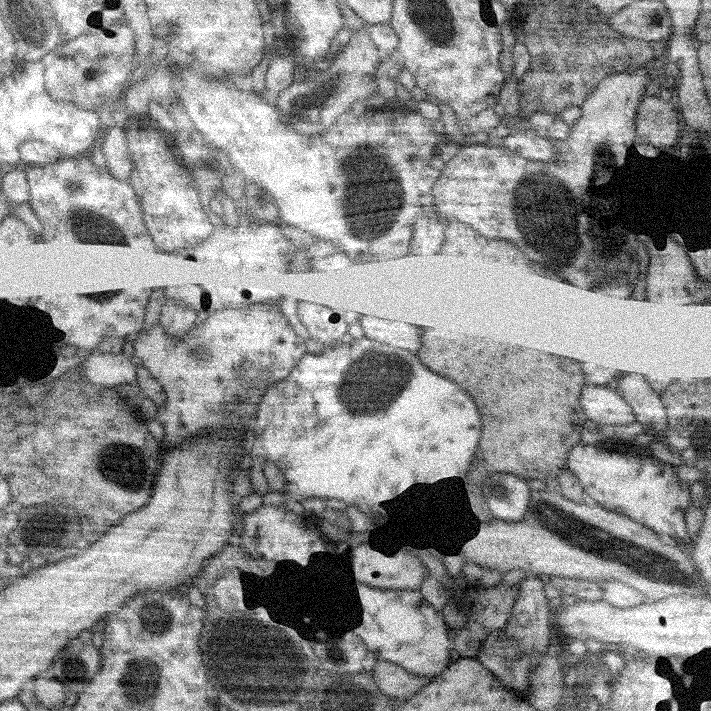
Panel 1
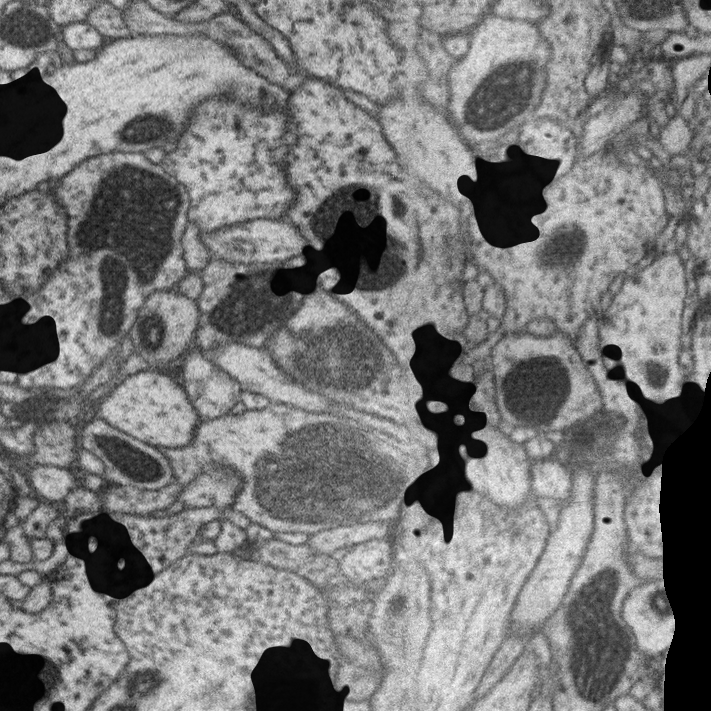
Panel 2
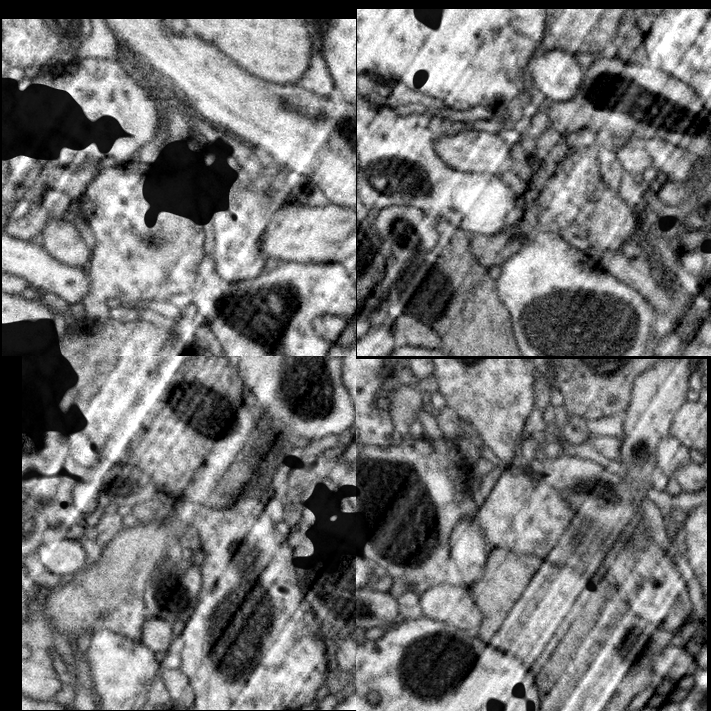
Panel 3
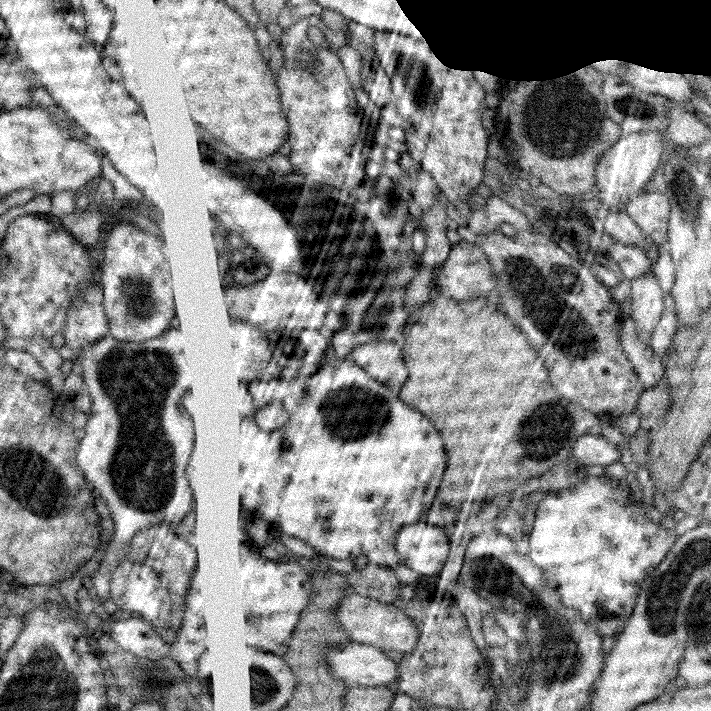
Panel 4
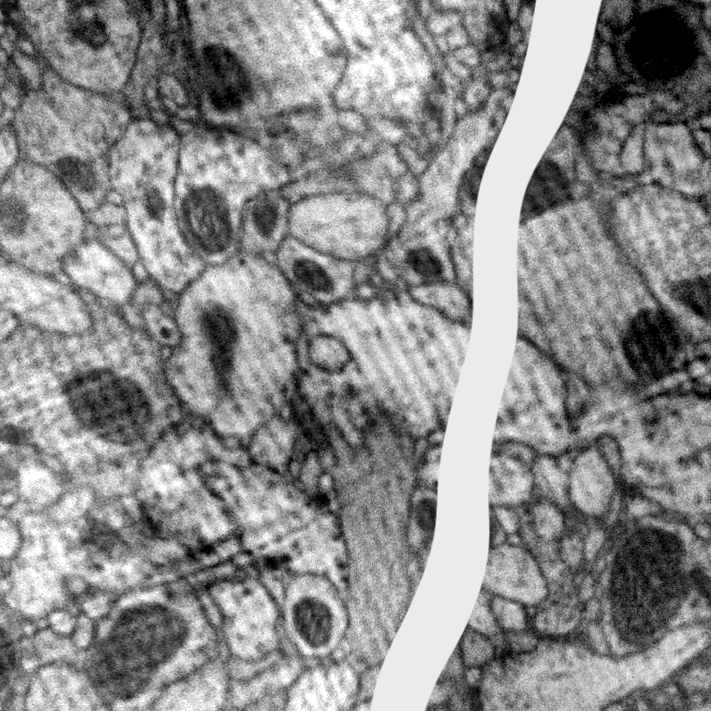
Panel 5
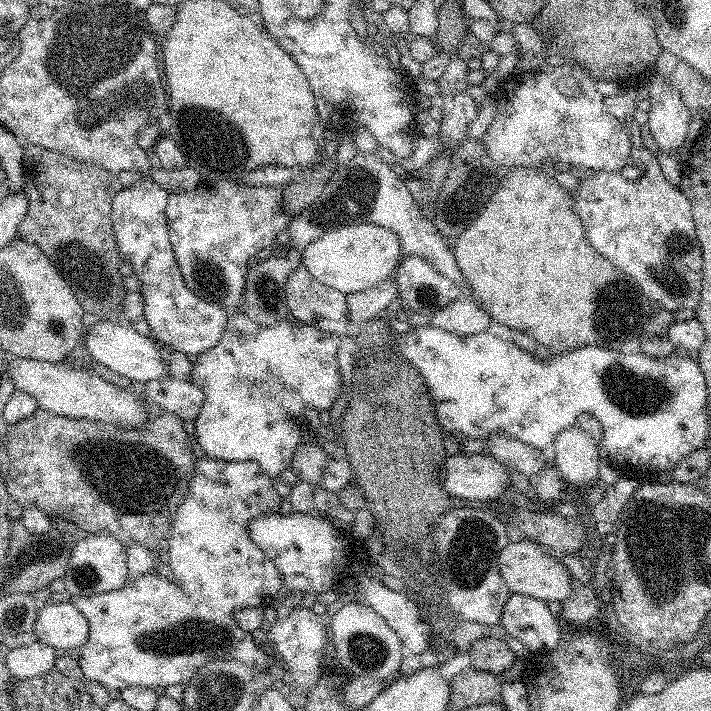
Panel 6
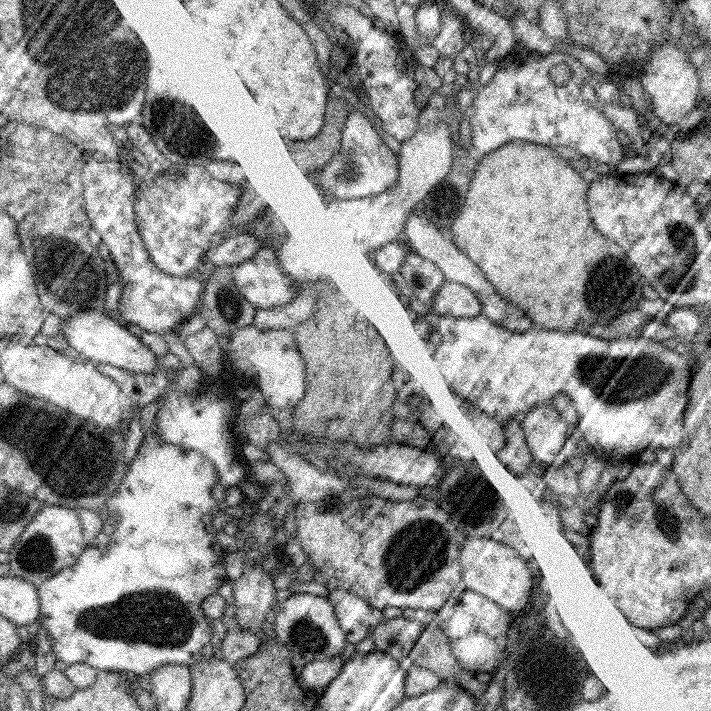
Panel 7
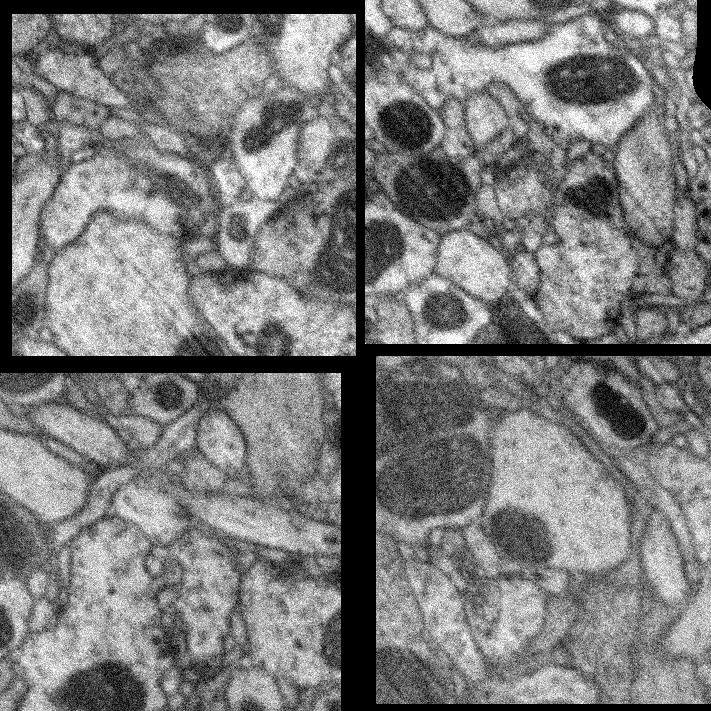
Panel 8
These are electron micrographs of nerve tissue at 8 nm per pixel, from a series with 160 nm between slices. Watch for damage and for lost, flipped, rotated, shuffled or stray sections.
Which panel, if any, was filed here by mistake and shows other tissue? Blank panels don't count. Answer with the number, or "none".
2

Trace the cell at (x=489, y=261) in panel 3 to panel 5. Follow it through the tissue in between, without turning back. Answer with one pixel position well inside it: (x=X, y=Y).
(x=476, y=651)

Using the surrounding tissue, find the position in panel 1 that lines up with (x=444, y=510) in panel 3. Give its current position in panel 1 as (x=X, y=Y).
(x=405, y=178)

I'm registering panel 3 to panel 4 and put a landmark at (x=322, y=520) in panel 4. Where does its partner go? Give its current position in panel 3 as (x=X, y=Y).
(x=435, y=68)

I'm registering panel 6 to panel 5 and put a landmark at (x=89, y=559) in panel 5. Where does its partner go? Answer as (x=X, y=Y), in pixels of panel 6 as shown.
(x=150, y=630)

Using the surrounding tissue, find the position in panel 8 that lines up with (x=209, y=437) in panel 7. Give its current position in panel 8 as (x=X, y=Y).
(x=151, y=510)

